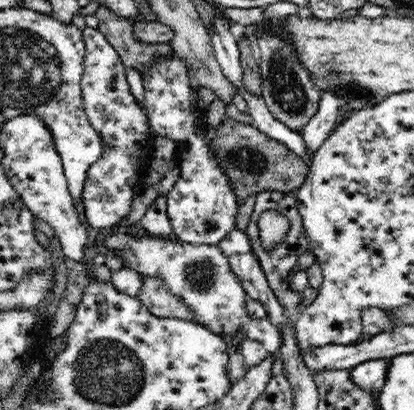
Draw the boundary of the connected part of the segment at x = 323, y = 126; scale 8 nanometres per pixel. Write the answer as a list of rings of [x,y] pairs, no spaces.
[[[324,90],[321,93],[319,99],[318,109],[315,114],[310,118],[310,121],[299,131],[302,138],[304,138],[304,144],[308,148],[308,154],[310,154],[310,159],[306,159],[308,163],[311,161],[311,157],[315,154],[317,149],[324,143],[325,139],[336,129],[338,125],[338,113],[340,113],[340,107],[342,108],[342,98],[338,94],[334,94],[332,90]]]

